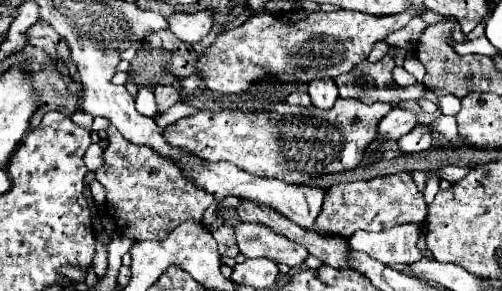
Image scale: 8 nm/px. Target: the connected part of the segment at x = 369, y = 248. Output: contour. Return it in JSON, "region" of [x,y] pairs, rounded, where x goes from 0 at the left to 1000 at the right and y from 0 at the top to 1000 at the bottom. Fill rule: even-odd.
{"region":[[[787,773],[783,787],[763,794],[707,794],[695,814],[703,863],[723,863],[739,890],[751,890],[775,918],[815,911],[843,883],[831,863],[831,814],[839,773]]]}

